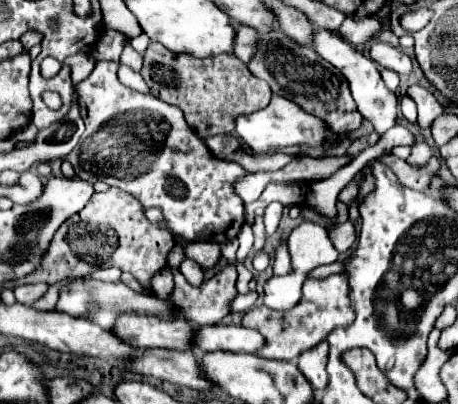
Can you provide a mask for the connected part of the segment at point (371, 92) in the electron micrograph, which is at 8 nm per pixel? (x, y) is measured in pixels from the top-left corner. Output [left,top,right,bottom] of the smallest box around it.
[313,25,397,135]

